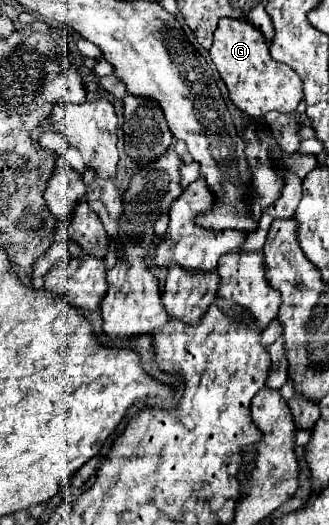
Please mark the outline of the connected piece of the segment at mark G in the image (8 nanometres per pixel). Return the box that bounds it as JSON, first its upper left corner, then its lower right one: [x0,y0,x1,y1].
[209,18,303,118]

